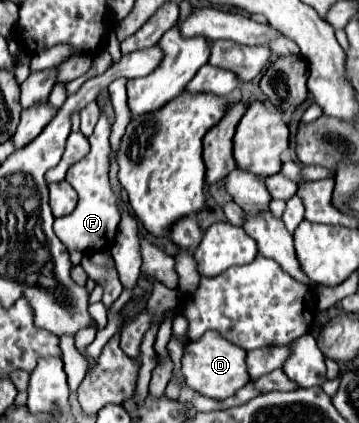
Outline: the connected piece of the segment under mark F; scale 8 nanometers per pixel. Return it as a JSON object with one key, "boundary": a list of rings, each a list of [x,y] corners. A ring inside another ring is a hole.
{"boundary":[[[102,114],[94,128],[94,134],[88,138],[90,152],[80,162],[70,166],[70,170],[66,174],[65,180],[70,182],[70,186],[77,192],[78,203],[72,214],[54,220],[54,234],[68,248],[68,252],[78,250],[84,254],[84,252],[88,252],[88,248],[104,250],[104,248],[112,246],[112,242],[116,238],[120,214],[118,214],[110,184],[108,184],[108,152],[110,152],[108,136],[110,136],[110,122]]]}

